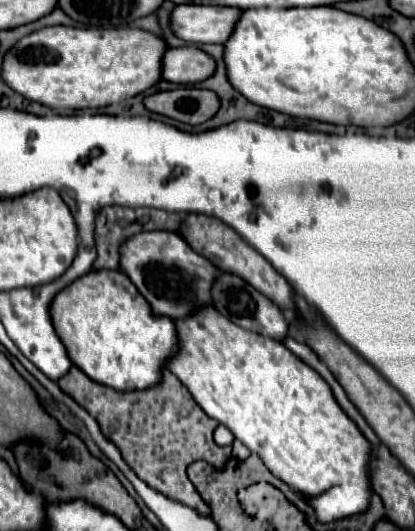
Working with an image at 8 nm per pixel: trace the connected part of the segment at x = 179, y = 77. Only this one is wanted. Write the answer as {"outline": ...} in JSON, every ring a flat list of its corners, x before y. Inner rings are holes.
{"outline":[[185,46,169,48,163,56,163,78,177,84,195,84,207,80,217,68,217,62,207,52]]}

